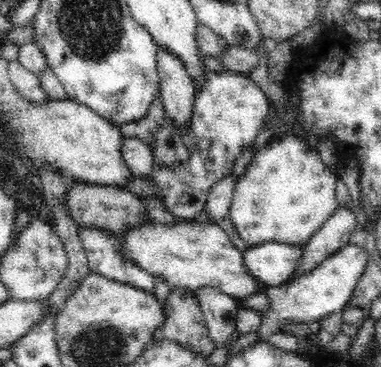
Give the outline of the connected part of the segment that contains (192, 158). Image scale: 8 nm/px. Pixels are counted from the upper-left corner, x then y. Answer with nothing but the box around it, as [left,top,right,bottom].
[146,70,270,221]

